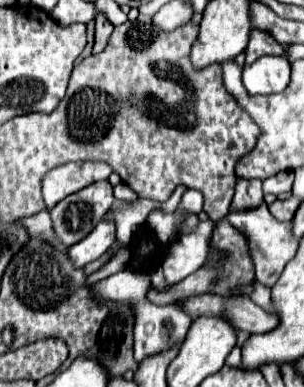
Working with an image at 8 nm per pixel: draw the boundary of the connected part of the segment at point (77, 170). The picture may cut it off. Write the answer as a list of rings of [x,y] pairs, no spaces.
[[[85,161],[85,163],[67,163],[49,171],[43,179],[43,197],[47,209],[55,207],[67,195],[81,191],[83,187],[105,181],[113,169],[101,161]]]

